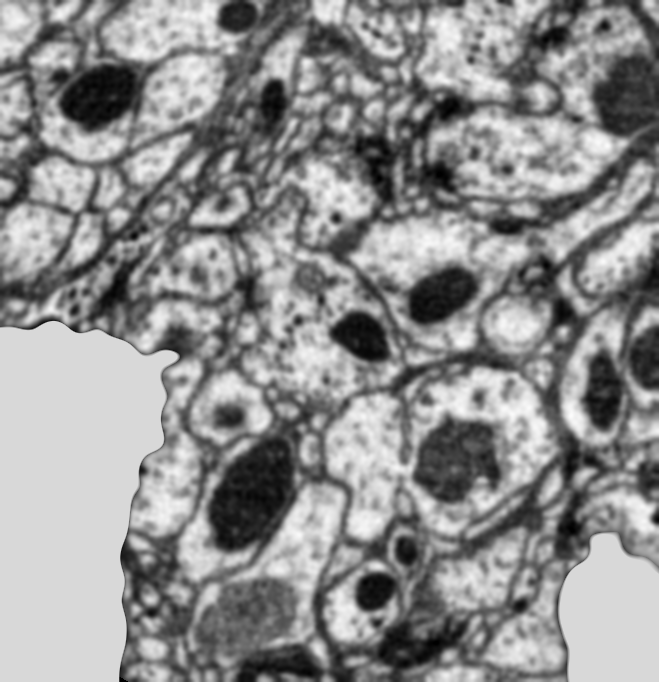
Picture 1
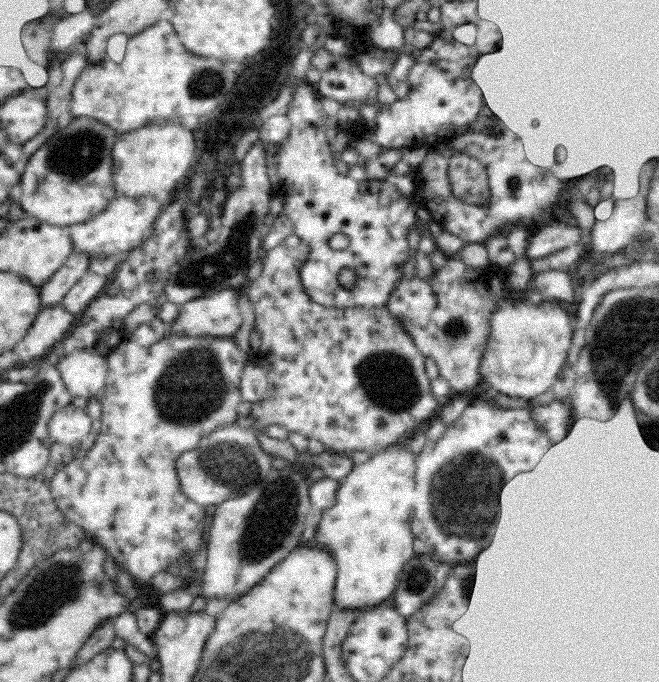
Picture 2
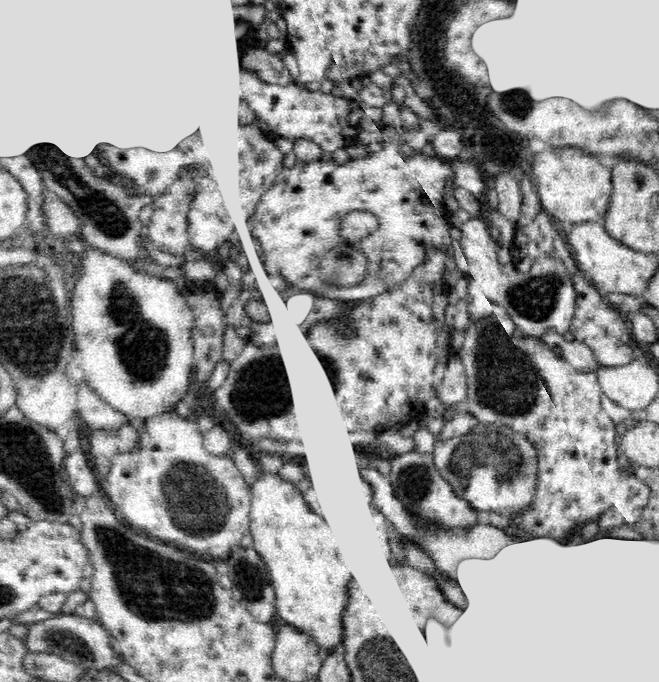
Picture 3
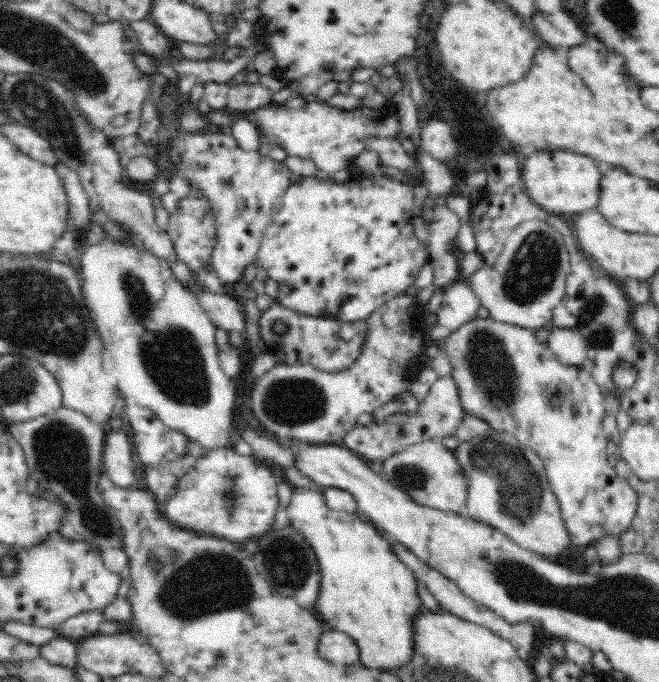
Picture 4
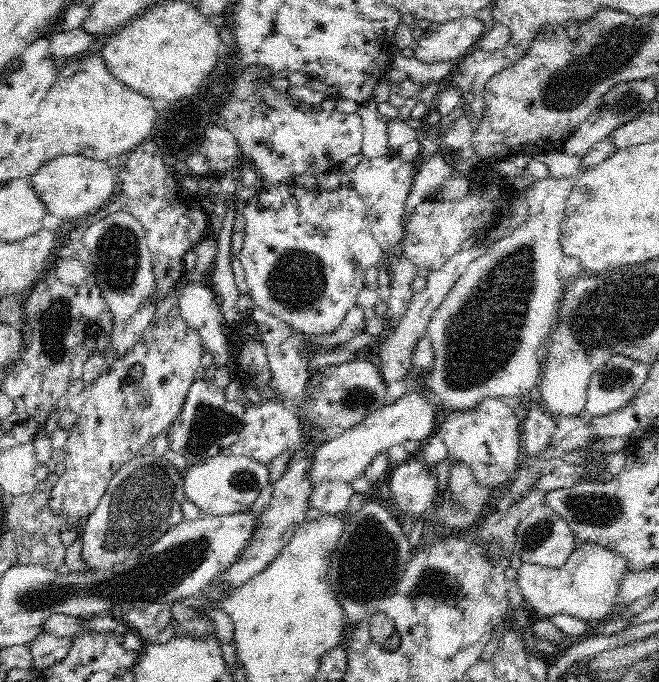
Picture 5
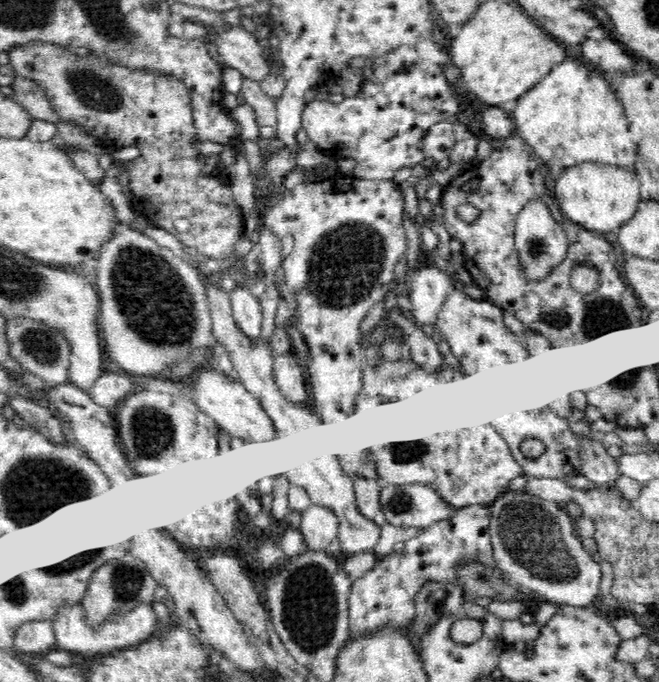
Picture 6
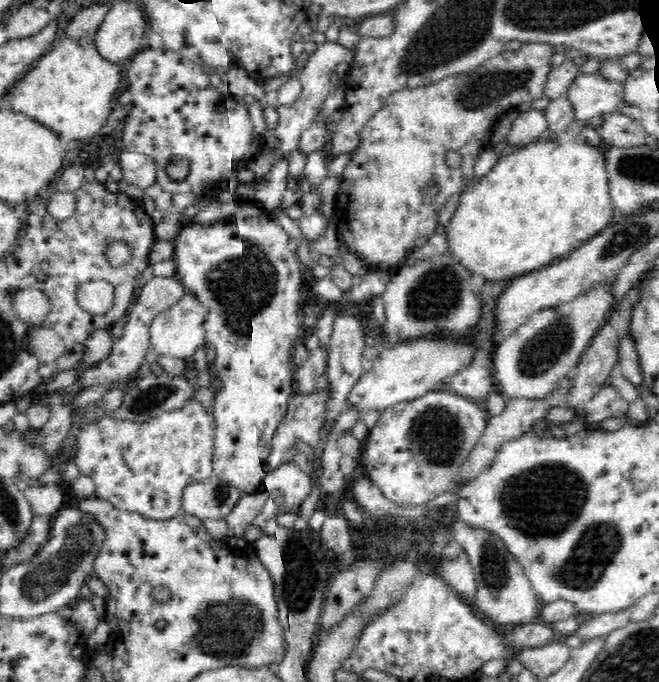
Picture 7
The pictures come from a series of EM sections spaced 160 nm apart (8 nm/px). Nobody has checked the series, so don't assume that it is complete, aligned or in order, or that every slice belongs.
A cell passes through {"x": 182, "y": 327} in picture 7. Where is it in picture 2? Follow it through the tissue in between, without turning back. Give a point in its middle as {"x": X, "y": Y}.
{"x": 217, "y": 315}

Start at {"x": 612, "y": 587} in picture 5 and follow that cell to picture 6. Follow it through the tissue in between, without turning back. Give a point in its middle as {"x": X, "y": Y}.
{"x": 72, "y": 635}

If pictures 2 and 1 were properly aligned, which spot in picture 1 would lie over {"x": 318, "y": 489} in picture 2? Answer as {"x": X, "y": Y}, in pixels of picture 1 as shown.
{"x": 305, "y": 442}

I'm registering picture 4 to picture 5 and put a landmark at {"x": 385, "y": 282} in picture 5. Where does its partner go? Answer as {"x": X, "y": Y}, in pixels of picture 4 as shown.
{"x": 258, "y": 284}

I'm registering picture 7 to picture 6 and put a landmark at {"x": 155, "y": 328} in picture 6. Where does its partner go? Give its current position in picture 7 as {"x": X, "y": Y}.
{"x": 439, "y": 332}

